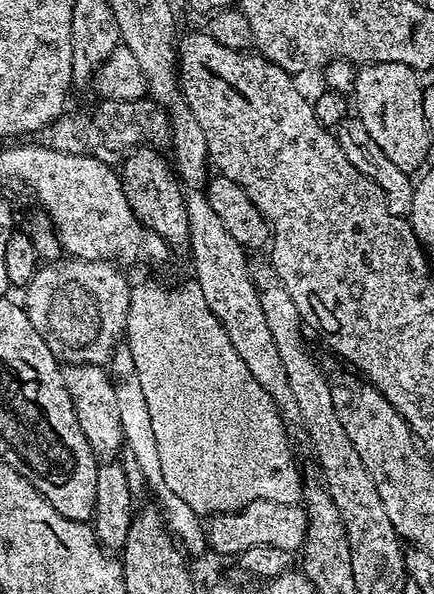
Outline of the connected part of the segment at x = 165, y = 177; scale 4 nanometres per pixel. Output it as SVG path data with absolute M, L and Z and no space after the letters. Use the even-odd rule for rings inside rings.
M146 145L138 147L132 153L124 156L125 164L119 167L121 187L129 202L128 210L135 213L135 217L149 231L153 231L169 244L170 248L188 248L189 222L185 208L186 192L179 182L170 160L164 154Z

